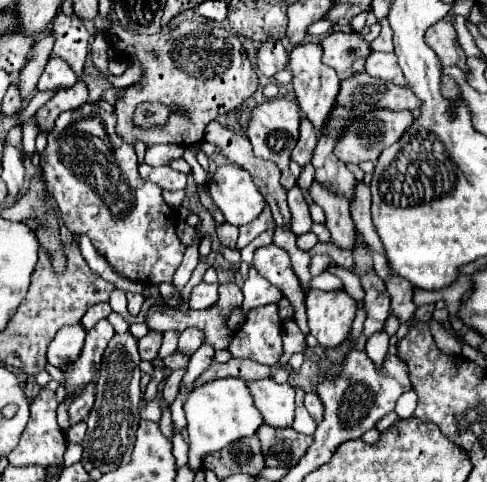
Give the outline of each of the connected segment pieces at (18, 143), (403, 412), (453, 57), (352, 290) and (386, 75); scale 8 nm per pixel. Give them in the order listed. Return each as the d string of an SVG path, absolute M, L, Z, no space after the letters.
M15 126L8 132L6 135L6 143L8 143L8 145L12 145L12 147L18 147L18 149L20 149L20 153L22 153L22 159L28 159L28 157L30 157L30 155L28 155L28 153L24 153L24 149L22 149L21 126Z
M414 391L402 393L400 399L398 399L398 403L396 403L396 413L398 413L402 419L408 419L414 409L416 409L416 393L414 393Z
M440 19L438 23L430 25L426 31L426 43L430 49L434 49L442 65L458 65L464 71L468 69L466 55L456 41L456 29L450 21Z
M332 265L332 269L328 267L328 271L334 273L334 275L338 275L342 279L344 289L350 293L352 299L356 299L357 302L362 301L364 291L362 291L362 285L358 276L352 276L355 275L353 272L348 271L348 269L342 269L342 267L336 267L336 265Z
M372 51L366 59L366 73L370 77L378 77L382 81L390 81L396 85L404 83L404 75L400 71L400 65L396 63L396 55L394 53L376 53Z

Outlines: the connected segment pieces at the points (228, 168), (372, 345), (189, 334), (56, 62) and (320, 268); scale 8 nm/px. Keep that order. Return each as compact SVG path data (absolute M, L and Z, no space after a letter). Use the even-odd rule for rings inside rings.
M222 165L210 179L210 195L216 207L232 225L254 221L266 207L266 199L248 175L238 165Z
M380 331L380 333L374 333L372 337L368 337L366 353L368 353L368 357L372 357L374 363L380 365L382 359L384 359L384 355L388 353L388 333Z
M186 329L186 331L182 331L180 341L178 341L178 349L194 353L202 345L202 341L204 341L202 337L204 337L204 333L200 329Z
M50 57L46 63L46 69L38 81L40 91L48 89L68 89L78 81L78 75L72 71L72 67L58 57Z
M314 255L312 259L310 259L310 275L320 275L320 273L324 273L326 271L326 267L328 267L328 263L330 263L330 259L326 255Z

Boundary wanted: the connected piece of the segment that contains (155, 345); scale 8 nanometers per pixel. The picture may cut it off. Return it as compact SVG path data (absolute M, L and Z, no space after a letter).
M148 331L148 335L138 341L140 357L152 361L152 359L158 355L160 345L162 345L162 333L158 333L158 331Z

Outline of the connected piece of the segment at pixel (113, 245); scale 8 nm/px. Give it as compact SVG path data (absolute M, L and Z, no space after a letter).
M96 101L84 107L66 111L56 119L54 129L48 133L48 145L40 155L44 179L56 199L62 221L74 235L86 235L96 251L104 255L104 259L122 277L126 277L126 273L136 273L136 279L144 285L172 283L174 273L178 271L184 257L184 243L176 235L178 213L166 205L160 187L140 179L134 147L120 143L114 133L114 105L108 101Z

